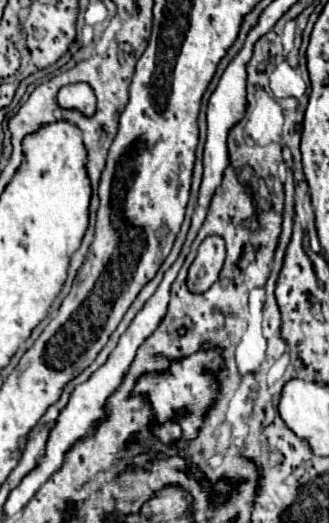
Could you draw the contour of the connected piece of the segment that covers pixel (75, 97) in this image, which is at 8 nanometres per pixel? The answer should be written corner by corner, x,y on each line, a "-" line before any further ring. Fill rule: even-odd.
75,82
75,84
63,86
59,90
57,102
61,108
77,108
85,116
93,116
93,110
95,110
95,94
87,82

